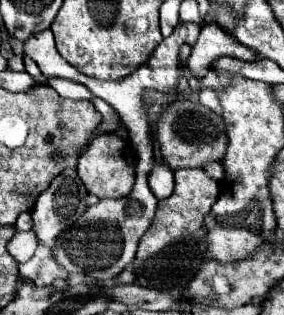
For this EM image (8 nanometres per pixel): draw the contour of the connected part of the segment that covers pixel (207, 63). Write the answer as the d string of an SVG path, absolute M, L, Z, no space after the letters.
M205 23L201 27L199 41L191 51L187 67L193 75L205 77L207 71L211 69L211 63L223 55L237 57L241 61L259 61L261 59L253 49L241 45L239 41L235 43L235 39L227 31L223 31L217 23Z

